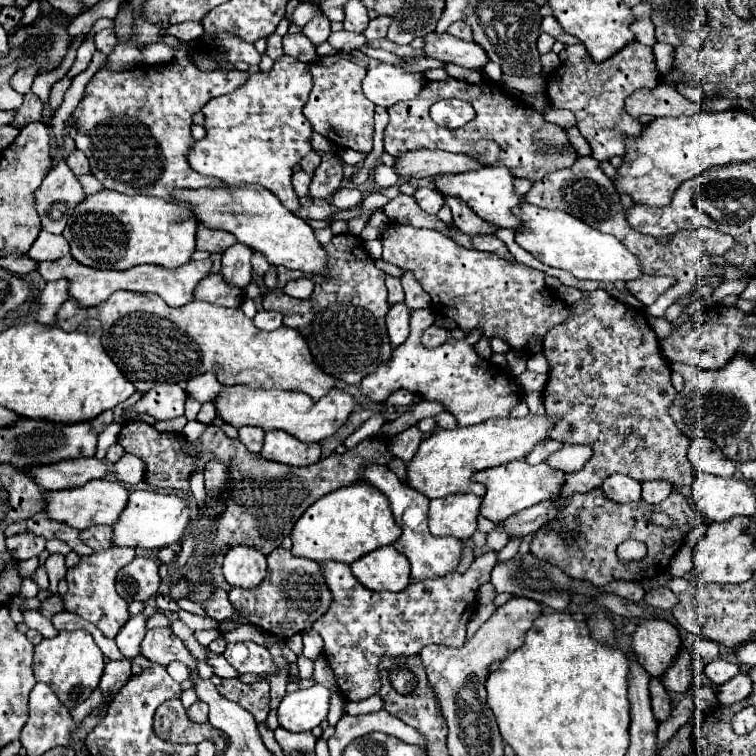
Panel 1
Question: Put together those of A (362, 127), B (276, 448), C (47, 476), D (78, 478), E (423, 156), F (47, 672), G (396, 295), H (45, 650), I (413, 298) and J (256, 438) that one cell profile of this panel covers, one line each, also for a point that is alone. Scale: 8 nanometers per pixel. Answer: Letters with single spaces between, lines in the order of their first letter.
A
B
C D
E
F H
G
I
J

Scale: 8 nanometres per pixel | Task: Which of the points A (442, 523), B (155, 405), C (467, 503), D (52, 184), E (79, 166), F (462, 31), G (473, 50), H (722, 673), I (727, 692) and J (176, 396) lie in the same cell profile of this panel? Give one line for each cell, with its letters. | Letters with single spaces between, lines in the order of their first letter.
A C
B J
D
E
F
G
H
I

